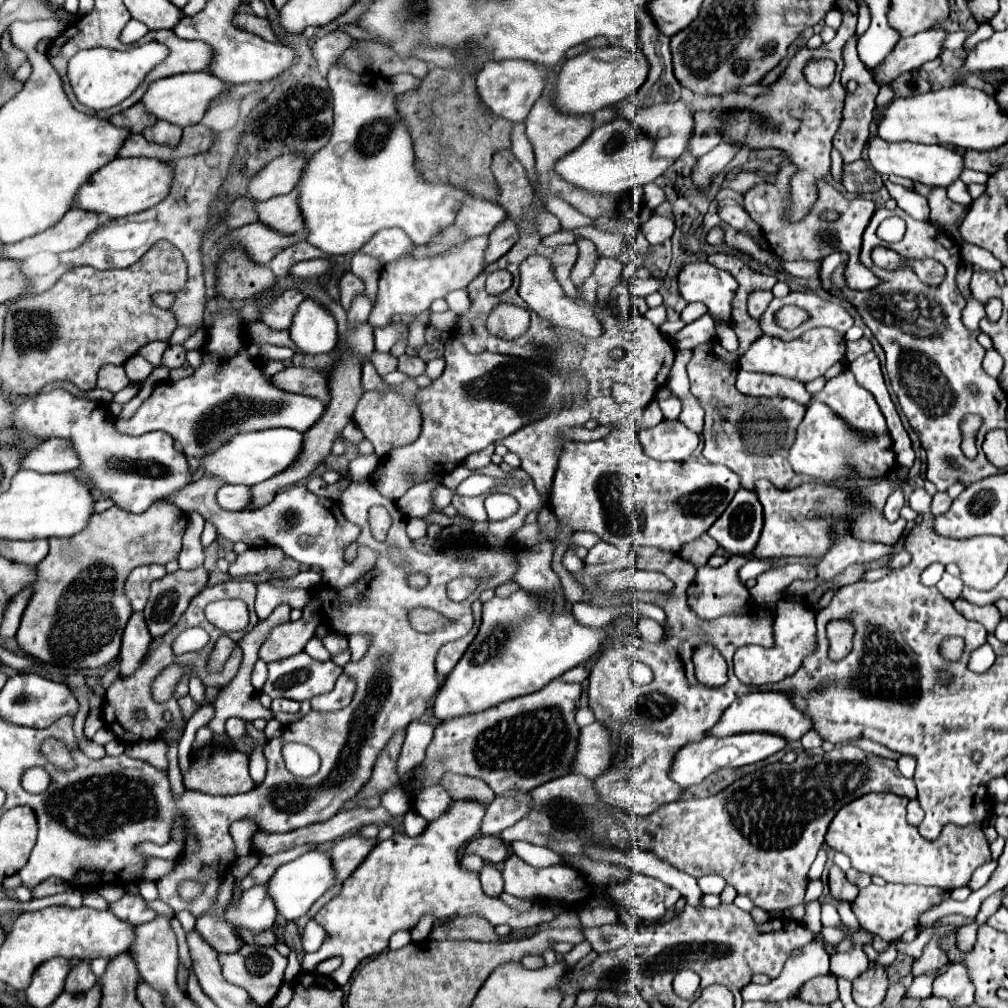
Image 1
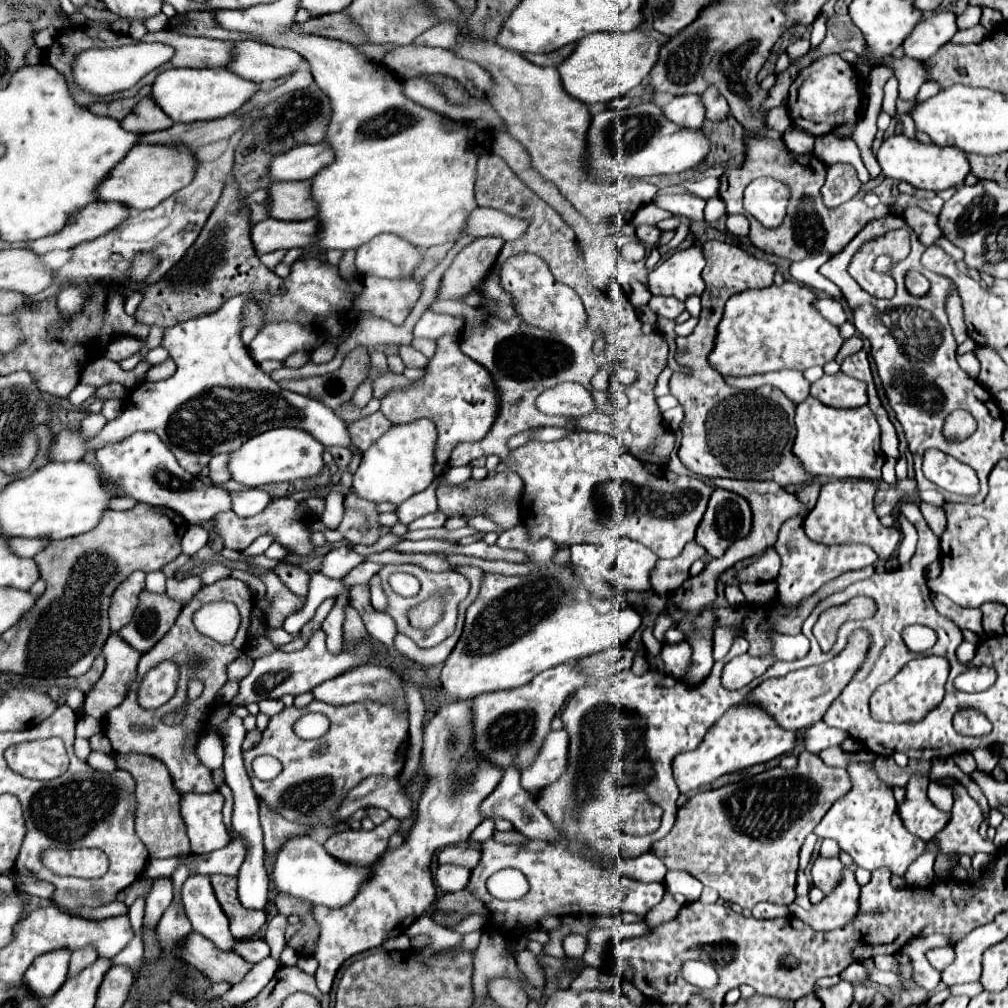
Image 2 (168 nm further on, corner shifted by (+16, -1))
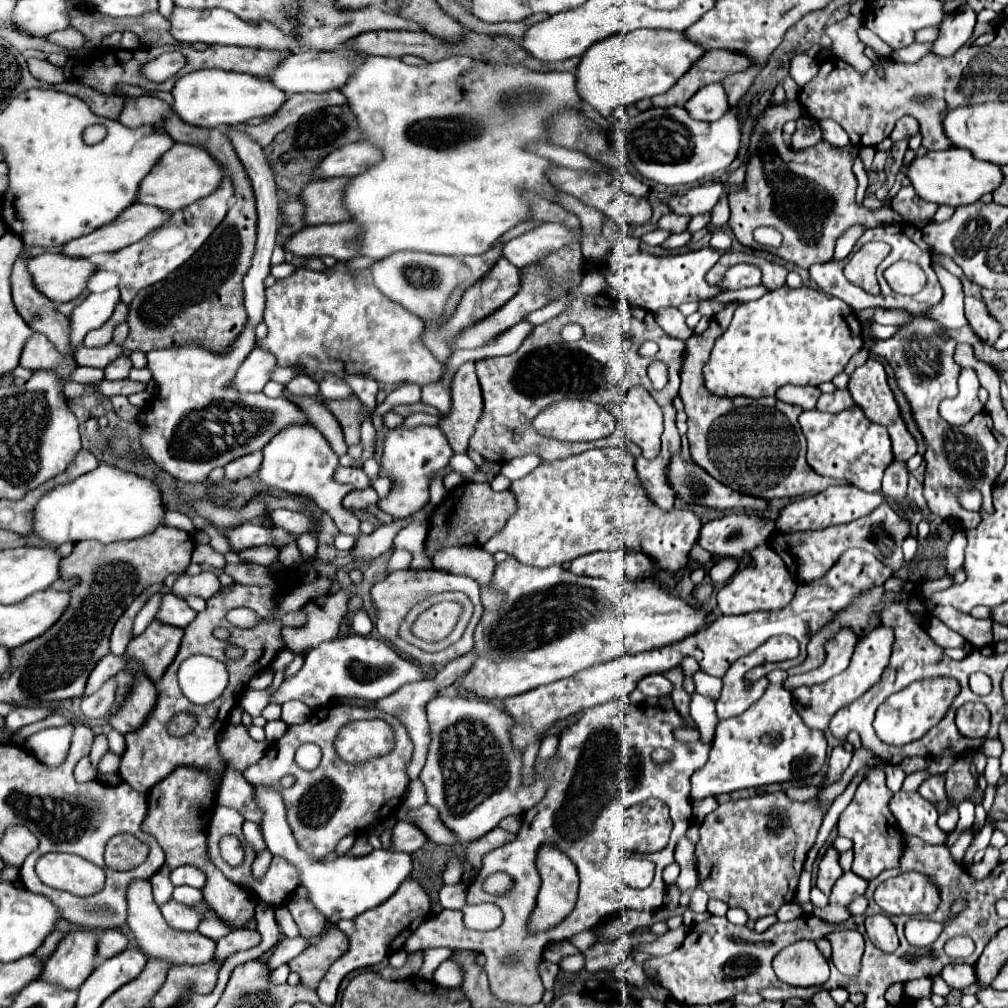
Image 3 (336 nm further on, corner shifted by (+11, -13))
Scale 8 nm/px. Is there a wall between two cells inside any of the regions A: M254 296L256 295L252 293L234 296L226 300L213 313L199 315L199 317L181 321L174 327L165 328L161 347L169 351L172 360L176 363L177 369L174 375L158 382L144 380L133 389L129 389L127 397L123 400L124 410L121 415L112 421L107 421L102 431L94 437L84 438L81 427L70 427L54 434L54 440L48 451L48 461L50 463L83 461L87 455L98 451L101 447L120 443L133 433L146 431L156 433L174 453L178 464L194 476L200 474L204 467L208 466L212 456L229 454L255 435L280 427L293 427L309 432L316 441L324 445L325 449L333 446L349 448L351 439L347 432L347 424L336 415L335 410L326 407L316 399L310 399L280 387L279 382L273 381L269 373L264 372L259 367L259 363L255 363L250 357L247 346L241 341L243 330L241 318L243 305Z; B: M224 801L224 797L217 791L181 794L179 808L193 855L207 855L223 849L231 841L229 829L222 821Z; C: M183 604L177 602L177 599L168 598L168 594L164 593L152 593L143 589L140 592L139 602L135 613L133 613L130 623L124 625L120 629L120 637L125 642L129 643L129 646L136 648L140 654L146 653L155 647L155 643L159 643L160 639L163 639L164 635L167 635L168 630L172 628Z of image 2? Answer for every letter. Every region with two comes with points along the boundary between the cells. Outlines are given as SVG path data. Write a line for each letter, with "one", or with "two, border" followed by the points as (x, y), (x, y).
A: one
B: one
C: one

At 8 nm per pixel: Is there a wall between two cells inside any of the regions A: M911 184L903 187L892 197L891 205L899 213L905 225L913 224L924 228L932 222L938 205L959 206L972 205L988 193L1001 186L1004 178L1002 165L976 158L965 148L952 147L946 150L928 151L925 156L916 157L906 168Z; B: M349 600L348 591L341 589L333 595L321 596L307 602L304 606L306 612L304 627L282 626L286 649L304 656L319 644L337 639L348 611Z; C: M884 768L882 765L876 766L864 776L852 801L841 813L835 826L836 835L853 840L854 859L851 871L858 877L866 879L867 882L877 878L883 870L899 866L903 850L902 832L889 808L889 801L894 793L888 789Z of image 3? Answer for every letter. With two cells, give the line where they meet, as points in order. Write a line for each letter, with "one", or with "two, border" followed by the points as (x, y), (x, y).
A: two, border (910, 185), (922, 198), (938, 204)
B: one
C: one

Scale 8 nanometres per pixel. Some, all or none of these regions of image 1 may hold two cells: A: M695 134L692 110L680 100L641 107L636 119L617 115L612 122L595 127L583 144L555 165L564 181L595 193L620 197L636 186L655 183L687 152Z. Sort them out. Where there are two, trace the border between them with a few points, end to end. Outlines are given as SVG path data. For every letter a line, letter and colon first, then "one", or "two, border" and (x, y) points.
A: two, border (634, 120), (654, 140), (654, 153), (656, 155), (676, 159)

